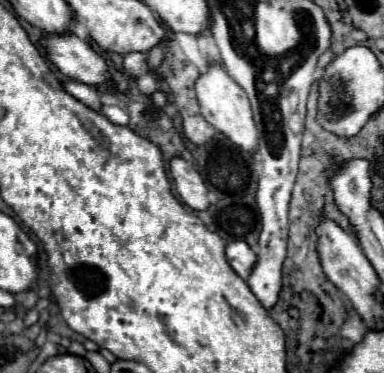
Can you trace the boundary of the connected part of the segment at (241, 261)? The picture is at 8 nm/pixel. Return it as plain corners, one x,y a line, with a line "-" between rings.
230,241
226,245
226,257
228,257
228,263
230,267
242,277
242,279
248,279
254,263
256,263
256,255
254,251
248,247
246,241

